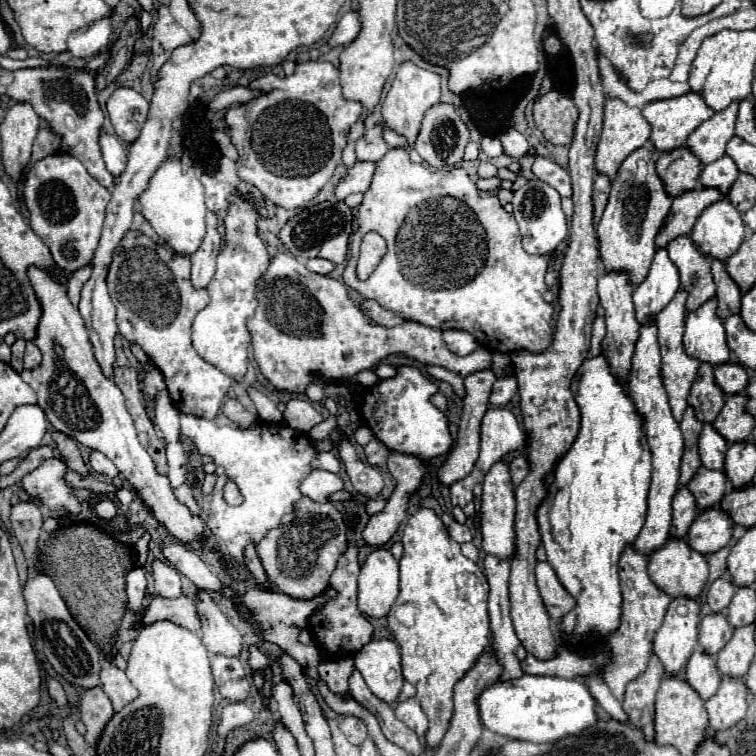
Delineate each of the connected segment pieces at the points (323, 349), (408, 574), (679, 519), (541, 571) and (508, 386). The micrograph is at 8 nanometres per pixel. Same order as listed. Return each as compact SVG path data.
M277 253L271 259L267 273L259 279L257 299L257 313L249 321L253 357L261 373L279 391L305 393L305 387L311 383L353 377L359 371L373 369L387 355L405 355L423 365L439 365L459 377L491 369L491 353L487 349L479 347L459 357L445 347L441 329L425 327L415 321L403 321L393 329L371 323L361 309L351 303L341 281L309 271L289 253Z
M419 507L403 529L403 557L399 560L399 597L391 608L389 631L401 647L401 667L403 677L417 687L417 699L429 717L429 729L425 741L431 749L439 747L451 717L453 717L453 687L455 683L475 665L475 661L485 653L489 645L489 617L487 617L487 595L489 585L479 569L479 565L463 557L459 543L451 539L443 521L433 509Z
M681 487L673 497L673 523L671 523L669 535L683 539L687 535L693 519L697 517L697 513L699 513L699 509L697 509L693 493L689 493L687 487Z
M537 563L535 575L537 575L539 593L543 597L543 603L547 607L547 613L551 615L551 619L565 617L575 607L577 601L559 583L559 579L549 563Z
M505 375L505 377L497 377L497 381L493 383L493 391L491 391L491 399L489 403L495 407L503 407L509 403L509 399L517 393L517 379L515 375Z

